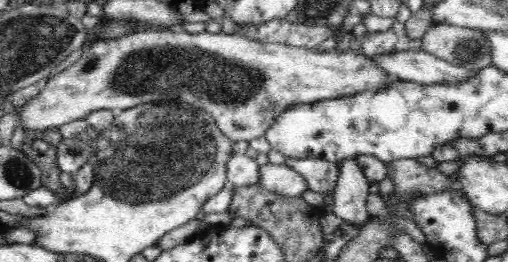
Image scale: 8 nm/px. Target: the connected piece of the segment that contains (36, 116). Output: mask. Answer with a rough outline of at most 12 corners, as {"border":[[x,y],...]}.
{"border":[[237,32],[94,42],[18,107],[24,132],[161,98],[234,142],[392,77]]}

